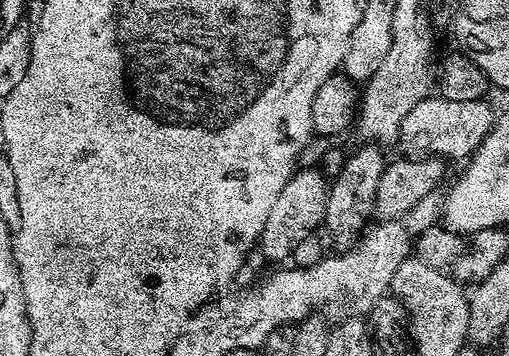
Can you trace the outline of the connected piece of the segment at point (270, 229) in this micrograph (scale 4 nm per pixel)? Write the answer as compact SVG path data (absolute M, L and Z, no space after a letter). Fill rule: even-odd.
M300 168L279 193L258 239L258 252L271 261L288 260L303 237L314 234L325 220L328 180L318 168Z

